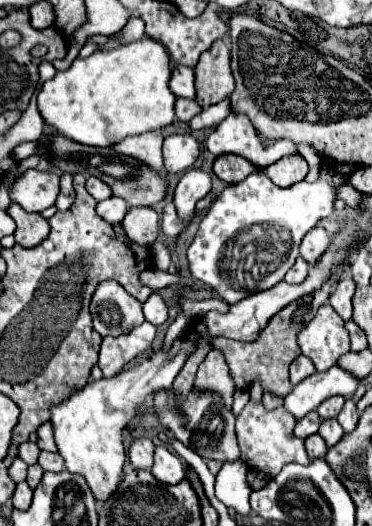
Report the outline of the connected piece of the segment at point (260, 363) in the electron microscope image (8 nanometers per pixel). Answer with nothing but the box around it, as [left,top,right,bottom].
[172,261,350,397]

